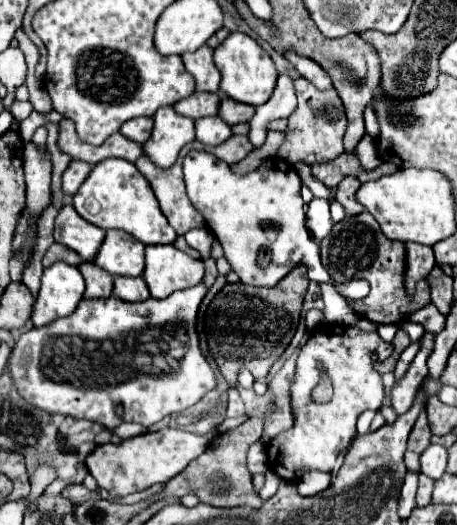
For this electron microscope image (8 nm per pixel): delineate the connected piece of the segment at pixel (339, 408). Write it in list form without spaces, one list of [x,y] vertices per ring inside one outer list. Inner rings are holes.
[[[322,323],[310,333],[308,343],[300,349],[298,355],[298,365],[296,365],[296,379],[292,383],[292,407],[294,407],[294,427],[286,433],[280,433],[274,437],[266,449],[268,461],[274,473],[278,473],[286,481],[298,481],[306,471],[332,471],[336,457],[348,449],[350,439],[356,435],[356,419],[360,413],[366,409],[378,411],[384,403],[386,391],[382,383],[382,375],[374,369],[372,357],[376,355],[378,359],[386,359],[392,353],[392,345],[382,341],[376,331],[362,331],[358,327],[346,327],[346,325],[332,325],[332,323]],[[320,365],[326,369],[326,373],[332,377],[334,385],[334,397],[330,403],[314,403],[310,399],[312,389],[318,385],[320,379]]]

